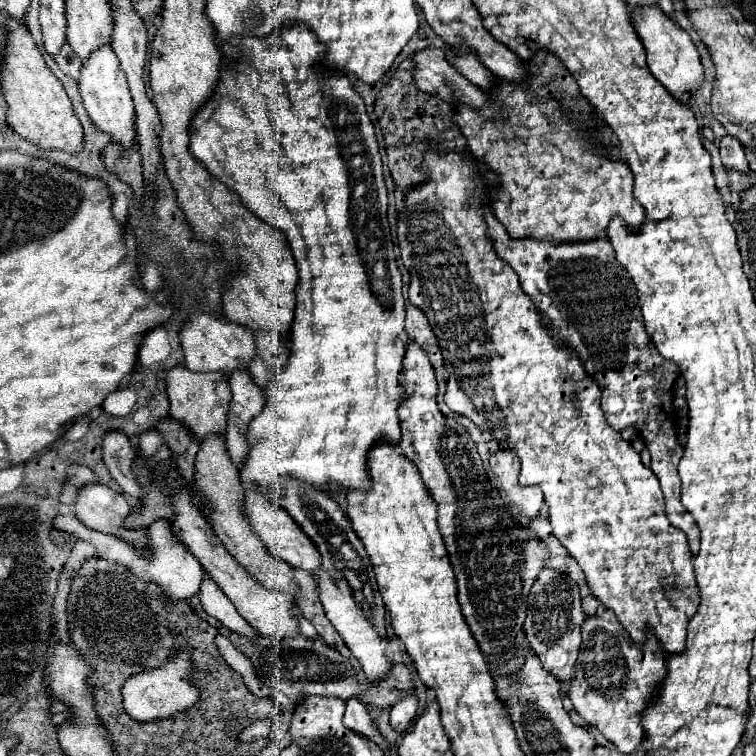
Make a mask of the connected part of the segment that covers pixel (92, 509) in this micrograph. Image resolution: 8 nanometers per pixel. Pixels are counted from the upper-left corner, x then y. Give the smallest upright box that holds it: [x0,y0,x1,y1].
[74,485,150,557]

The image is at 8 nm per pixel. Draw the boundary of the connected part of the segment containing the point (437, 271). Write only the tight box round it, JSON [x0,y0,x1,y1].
[398,151,700,655]

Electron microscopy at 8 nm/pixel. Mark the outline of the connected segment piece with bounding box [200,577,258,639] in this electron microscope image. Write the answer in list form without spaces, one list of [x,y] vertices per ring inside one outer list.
[[[204,579],[202,587],[200,587],[200,601],[202,607],[208,615],[216,617],[222,621],[224,627],[228,627],[230,631],[248,637],[248,639],[256,639],[258,631],[250,627],[250,623],[236,611],[236,607],[226,599],[226,595],[220,591],[220,587],[216,587],[212,583],[212,579]]]

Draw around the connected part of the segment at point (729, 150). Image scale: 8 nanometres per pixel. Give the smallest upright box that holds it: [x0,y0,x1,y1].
[720,135,750,175]

